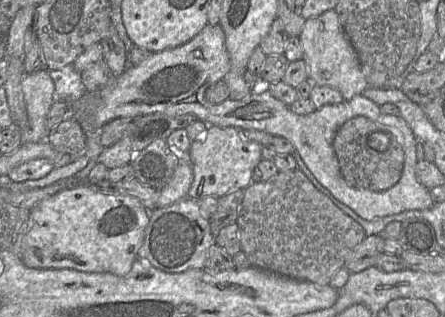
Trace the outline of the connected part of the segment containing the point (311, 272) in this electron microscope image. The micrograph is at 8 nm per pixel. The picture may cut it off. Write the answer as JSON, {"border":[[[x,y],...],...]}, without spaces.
{"border":[[[299,169],[279,171],[269,180],[252,182],[245,188],[236,224],[241,250],[247,255],[250,266],[318,285],[329,284],[330,279],[366,237],[364,228],[334,205]]]}

